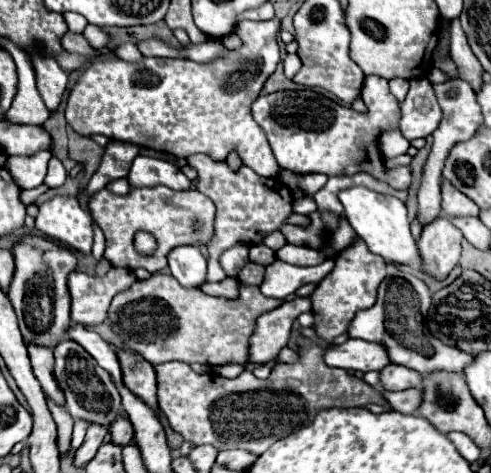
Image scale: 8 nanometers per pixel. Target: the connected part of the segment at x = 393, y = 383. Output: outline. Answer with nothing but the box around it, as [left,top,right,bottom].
[380,364,422,390]

